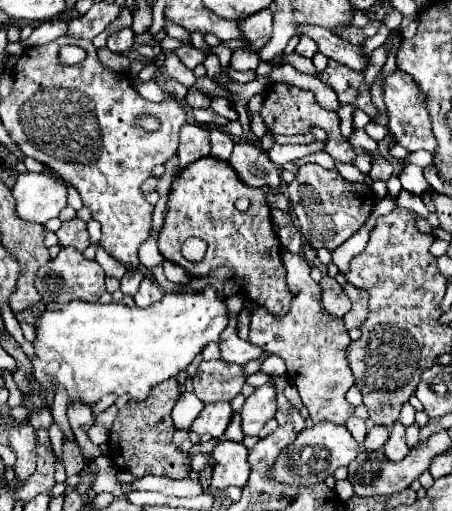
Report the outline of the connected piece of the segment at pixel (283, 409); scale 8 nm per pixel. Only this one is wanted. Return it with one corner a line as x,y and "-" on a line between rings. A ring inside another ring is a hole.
283,393
277,394
277,411
275,418
280,426
285,425
287,421
294,423
296,434
306,428
305,419
301,416
300,411
287,400

